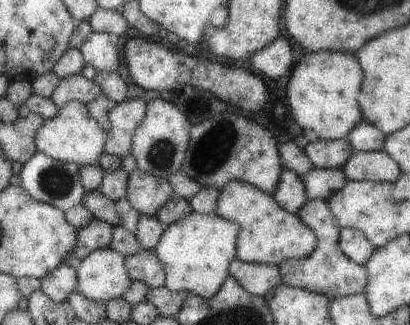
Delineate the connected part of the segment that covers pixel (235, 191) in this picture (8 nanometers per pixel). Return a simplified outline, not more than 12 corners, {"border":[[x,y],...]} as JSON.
{"border":[[246,181],[213,212],[241,226],[236,258],[278,266],[307,257],[317,235]]}

